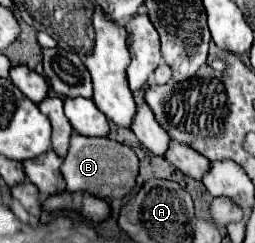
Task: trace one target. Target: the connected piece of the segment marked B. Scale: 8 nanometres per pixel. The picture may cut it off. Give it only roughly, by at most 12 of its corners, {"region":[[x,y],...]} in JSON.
{"region":[[71,136],[67,192],[125,198],[139,158],[109,138]]}

